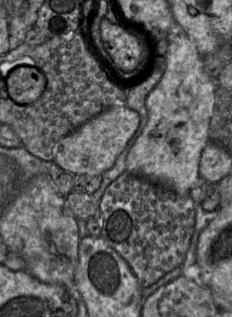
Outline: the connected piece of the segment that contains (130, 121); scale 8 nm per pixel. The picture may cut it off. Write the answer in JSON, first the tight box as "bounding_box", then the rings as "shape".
{"bounding_box":[54,104,140,176],"shape":[[[116,104],[63,137],[54,148],[54,162],[72,175],[97,176],[111,169],[140,123],[137,111]]]}

